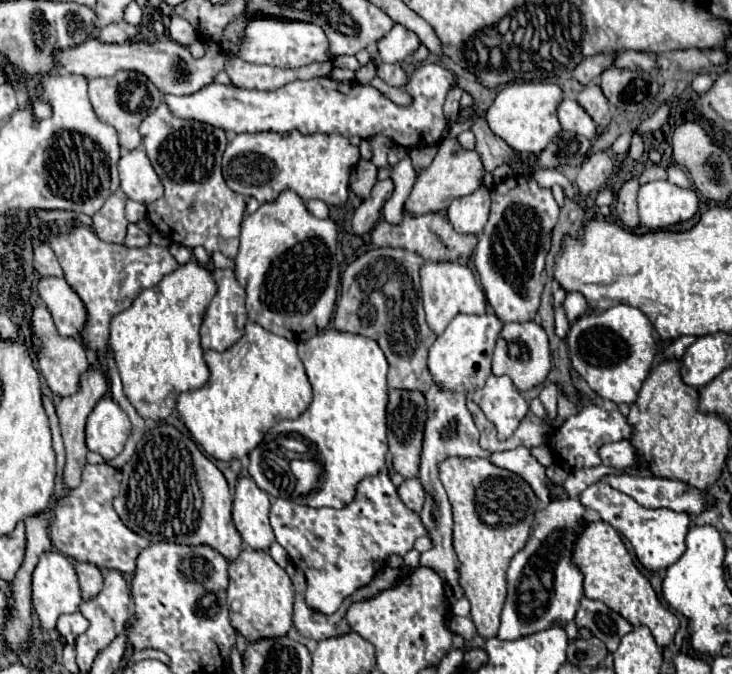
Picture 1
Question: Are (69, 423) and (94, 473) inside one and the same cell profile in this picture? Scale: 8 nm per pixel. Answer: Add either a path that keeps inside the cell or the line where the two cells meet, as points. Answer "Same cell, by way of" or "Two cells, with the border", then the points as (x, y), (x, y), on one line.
Two cells, with the border (72, 490), (76, 489), (80, 485), (82, 479), (82, 472), (84, 471), (84, 466), (86, 466), (87, 463)

